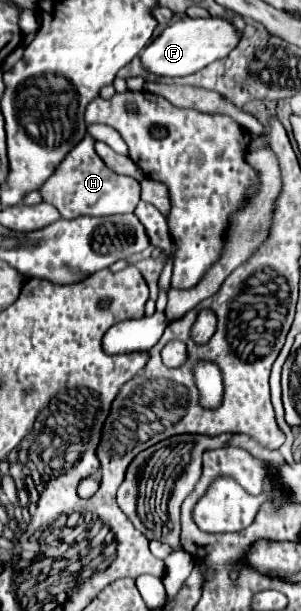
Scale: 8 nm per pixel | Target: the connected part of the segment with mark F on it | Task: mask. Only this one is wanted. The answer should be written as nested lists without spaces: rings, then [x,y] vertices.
[[[185,17],[177,23],[171,23],[157,39],[153,39],[141,53],[141,61],[155,75],[183,77],[183,75],[197,73],[209,63],[227,57],[233,51],[233,47],[237,47],[237,43],[239,43],[239,33],[229,19],[225,17],[207,17],[207,19]]]

